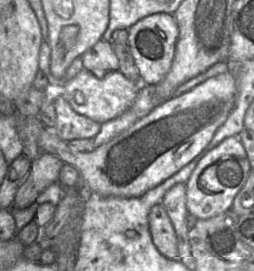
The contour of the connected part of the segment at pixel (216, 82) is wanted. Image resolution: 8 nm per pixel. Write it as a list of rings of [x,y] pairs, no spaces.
[[[234,67],[229,71],[211,77],[180,96],[171,97],[159,103],[146,116],[136,121],[107,143],[91,151],[78,152],[68,142],[60,139],[54,131],[44,128],[38,145],[43,153],[53,154],[63,163],[71,164],[80,173],[81,188],[101,196],[133,198],[142,196],[158,186],[193,160],[209,144],[216,130],[225,122],[236,100]]]

